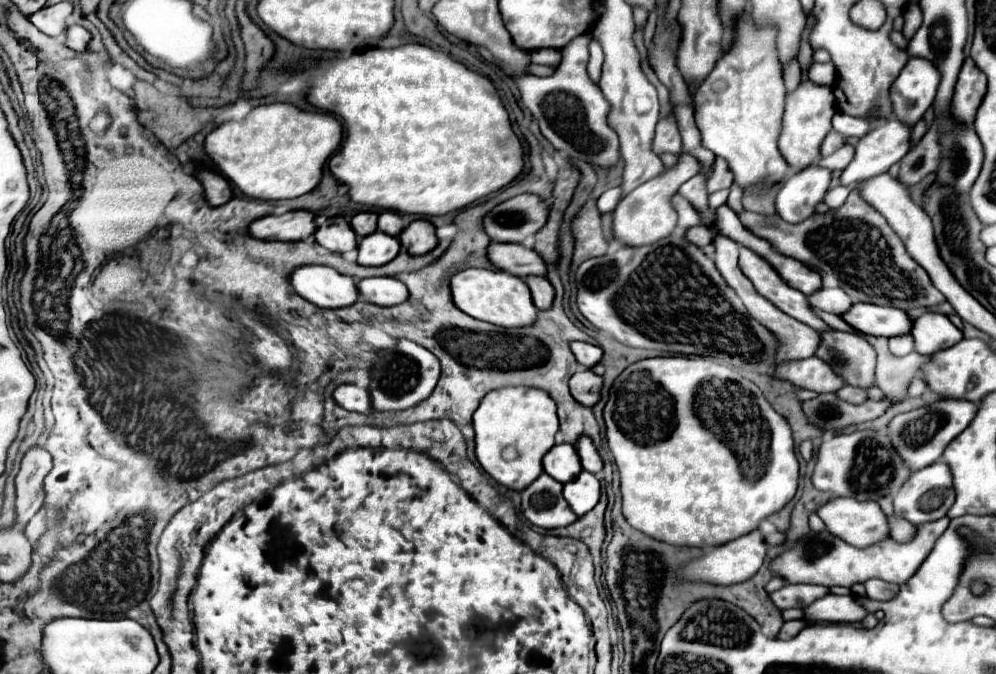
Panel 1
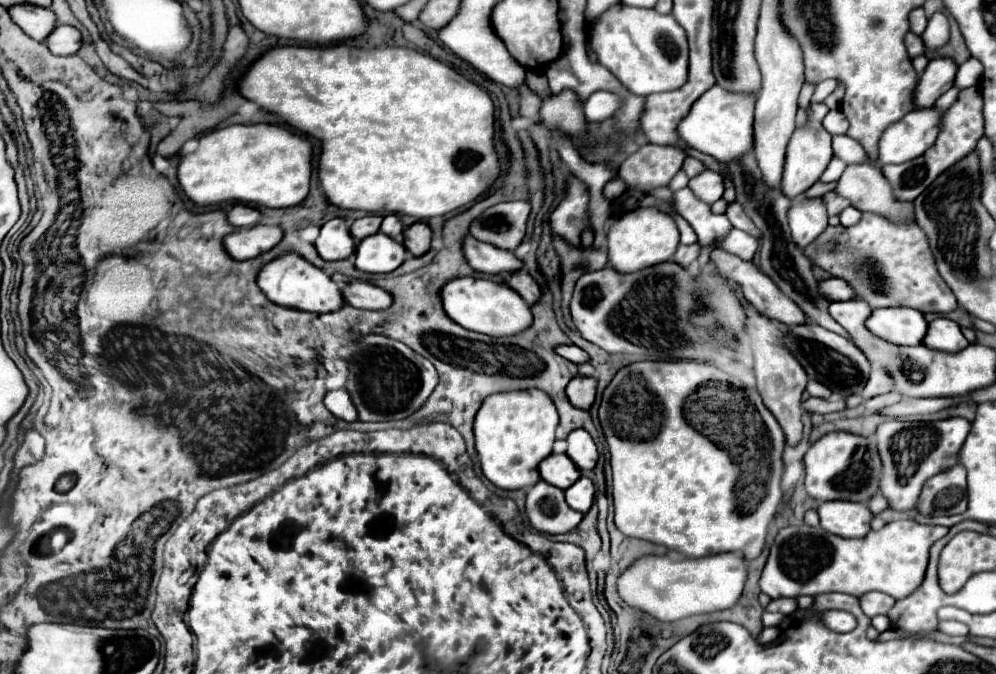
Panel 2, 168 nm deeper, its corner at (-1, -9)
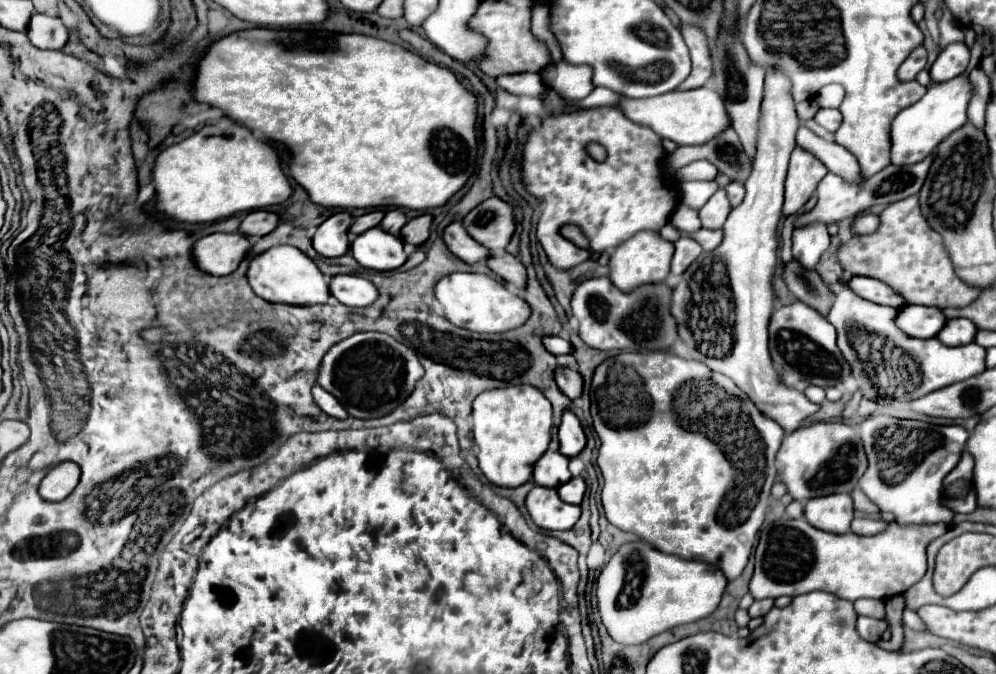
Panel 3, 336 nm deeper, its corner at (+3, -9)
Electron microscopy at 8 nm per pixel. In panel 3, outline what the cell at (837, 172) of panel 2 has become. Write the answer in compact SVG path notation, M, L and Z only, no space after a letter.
M932 155L926 157L922 163L914 163L914 165L906 165L906 167L888 165L886 169L872 175L870 179L864 179L862 183L848 183L848 181L840 179L838 175L828 173L816 189L816 195L818 195L816 207L810 213L798 215L794 221L794 227L806 227L806 225L816 223L816 221L824 223L824 225L832 225L832 223L838 223L842 219L854 219L874 205L888 205L888 203L906 199L910 195L916 195L922 189L922 183L926 179L926 171L930 169L930 163L932 163Z

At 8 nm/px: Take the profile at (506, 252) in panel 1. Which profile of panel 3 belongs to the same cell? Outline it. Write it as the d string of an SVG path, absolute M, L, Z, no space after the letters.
M462 221L450 223L444 229L442 239L448 245L448 249L466 263L484 263L488 259L488 255L490 255L490 251L486 251L486 247L482 247L480 243L470 239L466 229L462 227Z

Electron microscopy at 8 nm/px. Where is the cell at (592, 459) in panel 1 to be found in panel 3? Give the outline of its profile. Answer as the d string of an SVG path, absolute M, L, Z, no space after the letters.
M566 409L562 413L558 437L560 437L560 453L564 453L566 457L574 457L584 449L586 437L584 437L582 425L580 425L580 421L572 409Z

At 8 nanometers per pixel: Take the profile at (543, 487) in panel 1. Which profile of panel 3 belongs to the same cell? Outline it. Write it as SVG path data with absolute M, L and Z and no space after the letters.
M536 485L526 497L526 507L542 529L570 529L580 519L580 505L562 503L558 491L548 487Z

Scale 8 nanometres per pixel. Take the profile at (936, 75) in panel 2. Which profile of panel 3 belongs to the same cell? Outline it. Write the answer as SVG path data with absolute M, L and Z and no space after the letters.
M950 43L948 47L944 47L940 51L938 59L930 67L932 83L962 75L966 71L968 63L970 63L970 49L966 47L966 43Z

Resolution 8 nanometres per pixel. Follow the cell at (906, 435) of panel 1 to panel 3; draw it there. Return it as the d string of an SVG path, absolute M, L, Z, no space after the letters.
M874 415L864 419L860 425L860 437L864 443L864 451L868 457L868 469L858 481L858 487L864 495L878 505L880 511L888 511L896 517L898 525L932 525L946 523L950 525L954 519L954 511L942 505L942 479L956 467L960 455L968 441L968 431L960 425L930 425L924 421L906 421L890 415Z

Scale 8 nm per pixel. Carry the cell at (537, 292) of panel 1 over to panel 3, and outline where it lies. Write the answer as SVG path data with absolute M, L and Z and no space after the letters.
M500 253L500 255L490 255L486 259L486 265L500 275L506 283L514 283L518 287L526 287L526 269L524 265L510 253Z

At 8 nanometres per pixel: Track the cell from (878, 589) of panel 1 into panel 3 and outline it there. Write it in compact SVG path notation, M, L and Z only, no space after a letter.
M858 599L854 601L854 609L858 615L884 619L884 601L880 599Z

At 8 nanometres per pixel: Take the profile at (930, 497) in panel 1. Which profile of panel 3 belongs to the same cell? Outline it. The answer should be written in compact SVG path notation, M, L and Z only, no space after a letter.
M964 451L960 463L944 479L946 505L952 507L952 511L956 513L972 513L978 507L972 471L974 471L974 457L968 451Z

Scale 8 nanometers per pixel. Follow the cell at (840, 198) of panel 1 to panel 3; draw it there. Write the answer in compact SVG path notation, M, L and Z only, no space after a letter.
M858 215L858 219L854 219L854 231L862 233L862 235L868 235L868 233L874 233L876 229L880 227L880 219L876 215Z

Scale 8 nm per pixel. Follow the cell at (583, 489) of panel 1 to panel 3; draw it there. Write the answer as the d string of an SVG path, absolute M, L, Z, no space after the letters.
M572 477L568 483L564 483L558 493L562 497L562 501L566 503L574 503L574 505L580 505L582 497L584 497L584 491L586 491L586 483L582 477Z

